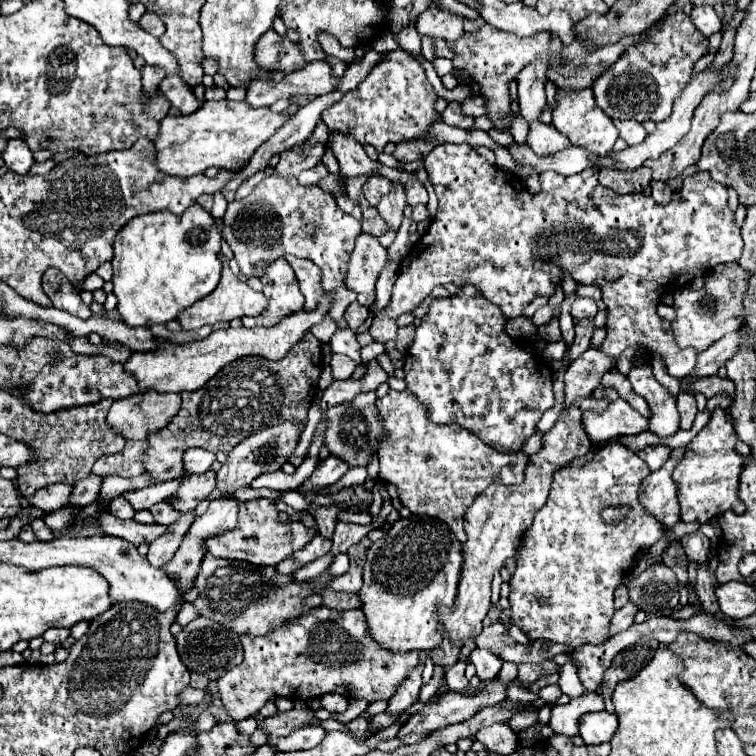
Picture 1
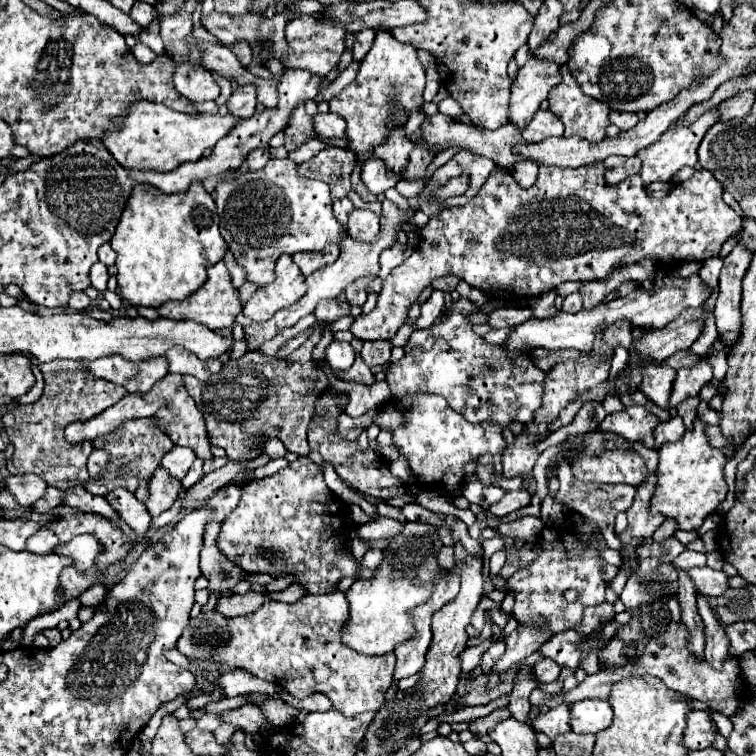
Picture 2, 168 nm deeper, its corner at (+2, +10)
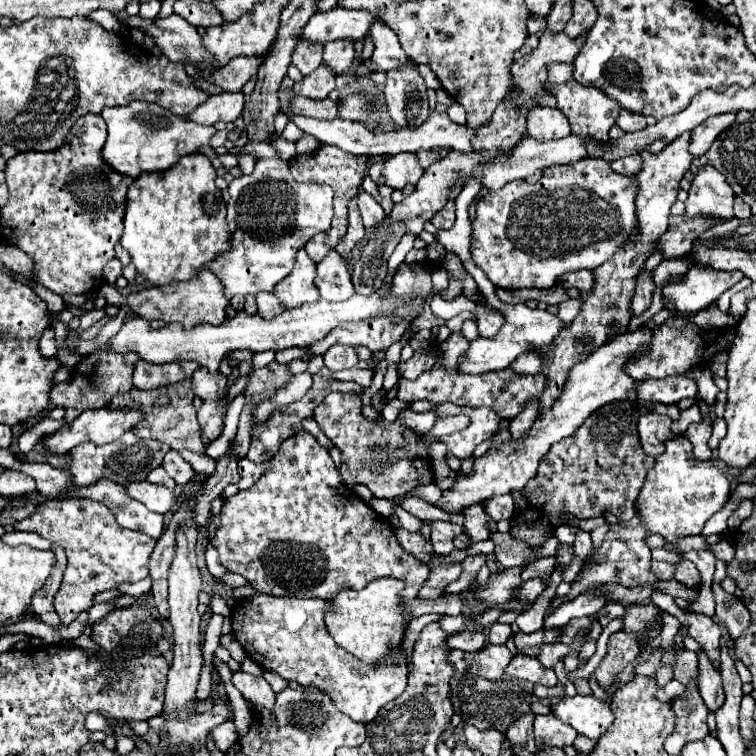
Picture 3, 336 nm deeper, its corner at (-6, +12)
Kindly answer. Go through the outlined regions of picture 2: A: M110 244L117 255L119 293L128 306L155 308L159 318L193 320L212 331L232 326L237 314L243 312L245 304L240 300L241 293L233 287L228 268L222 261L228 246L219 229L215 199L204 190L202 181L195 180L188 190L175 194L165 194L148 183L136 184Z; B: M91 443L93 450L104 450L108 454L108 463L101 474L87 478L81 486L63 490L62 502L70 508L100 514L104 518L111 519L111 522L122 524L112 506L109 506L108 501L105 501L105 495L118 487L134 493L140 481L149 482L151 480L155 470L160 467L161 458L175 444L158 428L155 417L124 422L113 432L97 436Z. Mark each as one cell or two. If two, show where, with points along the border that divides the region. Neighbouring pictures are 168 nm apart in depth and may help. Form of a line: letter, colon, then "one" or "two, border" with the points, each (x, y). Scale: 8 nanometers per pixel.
A: two, border (221, 261), (206, 271), (206, 278), (198, 289), (182, 299), (169, 300), (155, 308)
B: two, border (81, 485), (92, 493), (104, 497)

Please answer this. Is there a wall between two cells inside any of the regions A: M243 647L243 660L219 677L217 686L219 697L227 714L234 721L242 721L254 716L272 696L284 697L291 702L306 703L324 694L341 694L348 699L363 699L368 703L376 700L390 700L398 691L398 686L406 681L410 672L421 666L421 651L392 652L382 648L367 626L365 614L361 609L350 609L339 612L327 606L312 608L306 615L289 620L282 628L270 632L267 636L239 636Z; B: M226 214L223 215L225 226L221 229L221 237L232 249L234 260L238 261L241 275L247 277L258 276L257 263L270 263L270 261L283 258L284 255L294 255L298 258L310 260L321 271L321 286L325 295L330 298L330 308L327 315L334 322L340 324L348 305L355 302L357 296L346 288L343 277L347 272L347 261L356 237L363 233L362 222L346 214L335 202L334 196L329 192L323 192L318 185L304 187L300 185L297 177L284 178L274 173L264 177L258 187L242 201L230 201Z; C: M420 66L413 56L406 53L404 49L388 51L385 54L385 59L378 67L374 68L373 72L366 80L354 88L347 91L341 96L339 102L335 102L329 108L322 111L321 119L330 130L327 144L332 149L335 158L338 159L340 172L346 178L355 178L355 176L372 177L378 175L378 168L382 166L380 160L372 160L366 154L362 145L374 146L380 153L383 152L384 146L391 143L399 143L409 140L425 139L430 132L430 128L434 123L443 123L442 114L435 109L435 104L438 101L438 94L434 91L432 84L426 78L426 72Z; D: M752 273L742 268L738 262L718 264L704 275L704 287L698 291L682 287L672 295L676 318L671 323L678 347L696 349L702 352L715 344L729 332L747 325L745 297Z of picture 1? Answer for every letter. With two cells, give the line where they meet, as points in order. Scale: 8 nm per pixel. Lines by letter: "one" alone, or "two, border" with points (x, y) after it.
A: one
B: one
C: two, border (330, 133), (338, 132), (349, 135), (361, 145)
D: one

